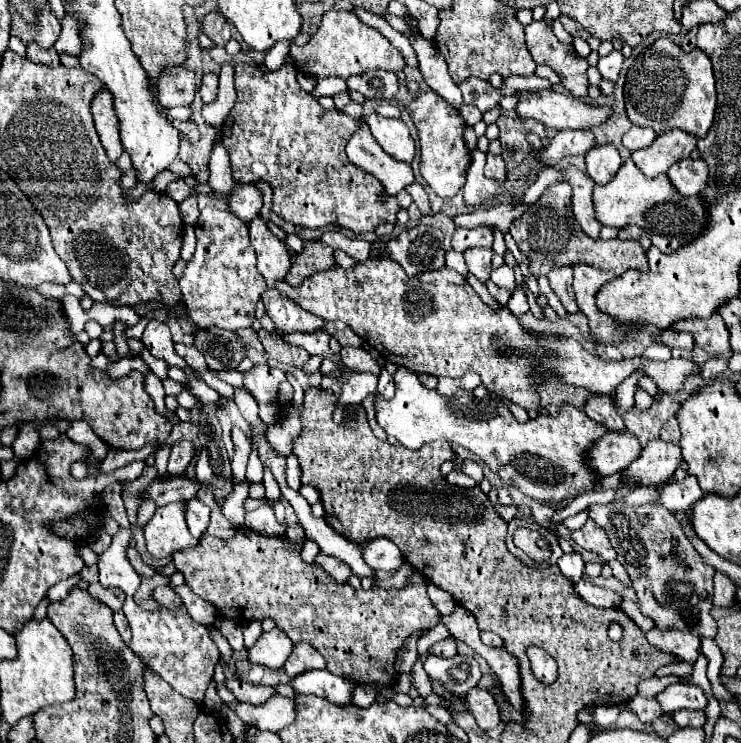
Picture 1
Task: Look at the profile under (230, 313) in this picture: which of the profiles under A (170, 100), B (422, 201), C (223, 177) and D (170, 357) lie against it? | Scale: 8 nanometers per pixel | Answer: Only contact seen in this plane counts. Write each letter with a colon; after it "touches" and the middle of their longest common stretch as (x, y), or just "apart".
A: apart
B: apart
C: touches (237, 217)
D: apart

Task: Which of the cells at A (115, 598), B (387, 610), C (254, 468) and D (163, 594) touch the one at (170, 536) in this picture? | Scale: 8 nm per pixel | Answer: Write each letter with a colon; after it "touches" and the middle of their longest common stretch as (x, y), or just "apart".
A: apart
B: touches (188, 548)
C: apart
D: apart

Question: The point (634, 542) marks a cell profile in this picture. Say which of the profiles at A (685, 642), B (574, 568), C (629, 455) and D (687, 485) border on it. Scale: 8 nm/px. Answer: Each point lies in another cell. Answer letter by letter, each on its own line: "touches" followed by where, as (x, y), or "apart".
A: touches (680, 631)
B: apart
C: apart
D: touches (665, 507)

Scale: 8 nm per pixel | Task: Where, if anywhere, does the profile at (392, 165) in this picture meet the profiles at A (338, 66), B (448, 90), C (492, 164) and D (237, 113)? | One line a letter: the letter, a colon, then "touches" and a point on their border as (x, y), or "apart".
A: apart
B: apart
C: apart
D: touches (356, 165)

